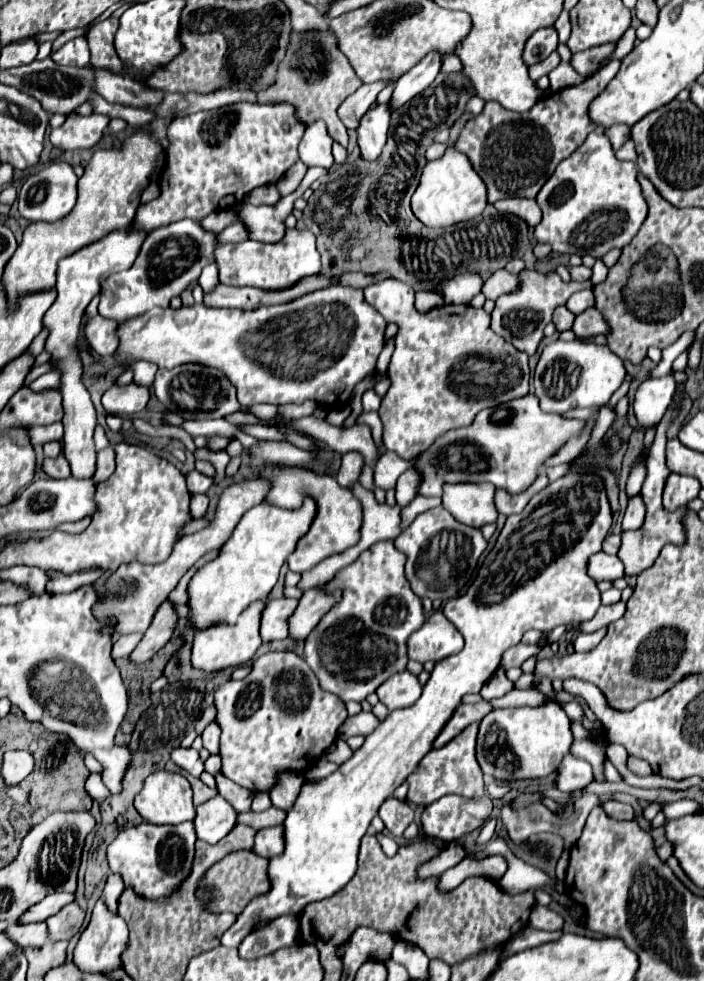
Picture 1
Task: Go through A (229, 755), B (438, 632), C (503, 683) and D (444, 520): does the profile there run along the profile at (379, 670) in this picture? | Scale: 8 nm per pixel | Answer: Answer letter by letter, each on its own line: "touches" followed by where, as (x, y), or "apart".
A: touches (318, 679)
B: touches (411, 634)
C: apart
D: touches (404, 570)

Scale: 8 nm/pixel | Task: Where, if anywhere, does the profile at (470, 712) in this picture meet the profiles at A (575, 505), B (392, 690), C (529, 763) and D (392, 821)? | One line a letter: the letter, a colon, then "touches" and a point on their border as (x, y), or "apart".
A: touches (445, 724)
B: apart
C: touches (486, 715)
D: apart

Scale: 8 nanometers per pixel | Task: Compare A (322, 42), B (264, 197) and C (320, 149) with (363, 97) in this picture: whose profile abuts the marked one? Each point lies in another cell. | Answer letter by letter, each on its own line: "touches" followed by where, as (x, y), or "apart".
A: touches (342, 103)
B: apart
C: apart

